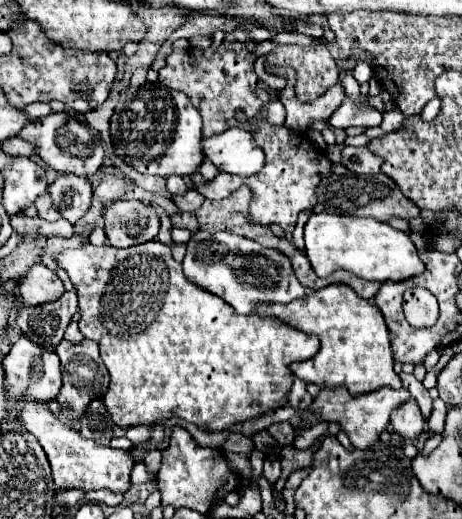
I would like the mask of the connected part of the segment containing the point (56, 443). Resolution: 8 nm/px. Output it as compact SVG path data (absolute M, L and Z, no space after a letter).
M25 400L19 420L43 446L43 450L51 462L55 488L81 488L85 492L105 488L105 490L121 492L121 494L125 494L129 490L131 470L135 466L135 460L131 458L129 452L99 446L97 442L83 438L77 430L69 428L59 416L55 416L45 404L37 404L33 400Z

